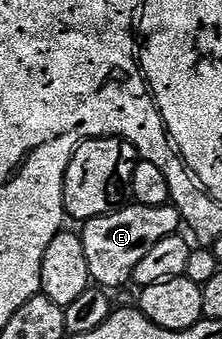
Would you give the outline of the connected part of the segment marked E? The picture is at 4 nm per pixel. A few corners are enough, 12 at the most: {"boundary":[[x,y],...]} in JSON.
{"boundary":[[124,204],[82,226],[92,282],[133,267],[181,229],[179,210]]}

